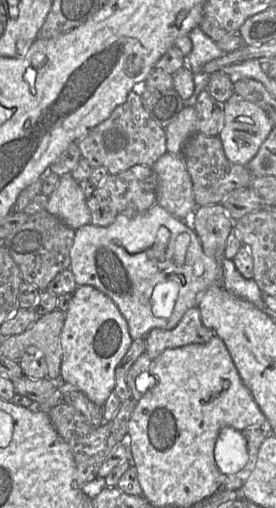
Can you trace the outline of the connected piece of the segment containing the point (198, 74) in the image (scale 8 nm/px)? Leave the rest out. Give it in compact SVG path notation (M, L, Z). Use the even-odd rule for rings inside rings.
M199 27L189 33L192 41L191 52L186 56L186 65L194 74L194 92L191 98L196 98L203 90L206 90L211 74L204 73L204 65L214 59L225 56L216 43L211 40Z

